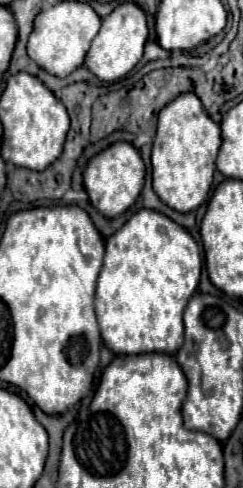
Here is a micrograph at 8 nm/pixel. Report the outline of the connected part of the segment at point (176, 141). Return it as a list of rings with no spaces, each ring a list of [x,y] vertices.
[[[185,93],[171,101],[159,113],[159,125],[151,155],[153,191],[159,195],[159,199],[179,213],[189,213],[203,205],[209,197],[209,189],[213,183],[219,147],[221,129],[203,111],[201,101],[195,97],[195,93]]]

